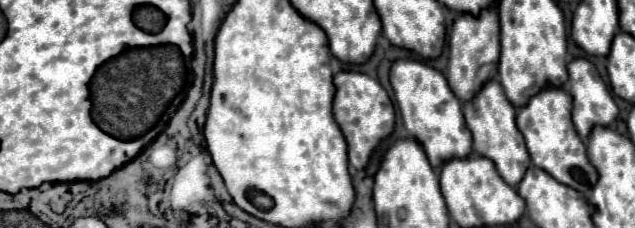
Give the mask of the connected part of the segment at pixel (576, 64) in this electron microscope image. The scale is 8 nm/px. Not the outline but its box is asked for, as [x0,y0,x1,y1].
[567,57,619,141]

